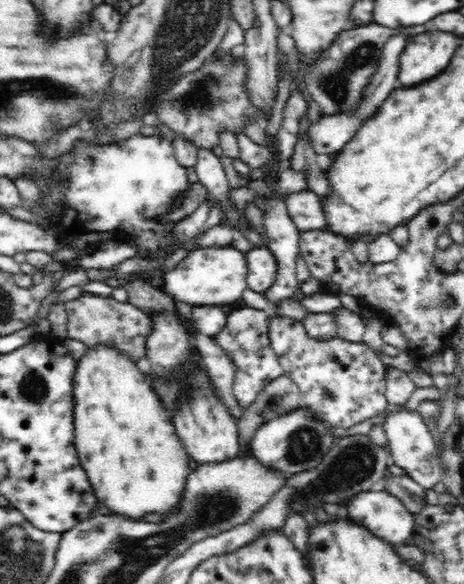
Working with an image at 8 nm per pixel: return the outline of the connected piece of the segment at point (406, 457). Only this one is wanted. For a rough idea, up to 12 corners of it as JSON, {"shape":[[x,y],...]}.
{"shape":[[388,412],[393,464],[423,486],[442,480],[441,458],[421,413]]}

